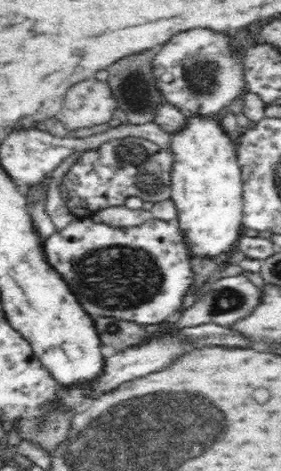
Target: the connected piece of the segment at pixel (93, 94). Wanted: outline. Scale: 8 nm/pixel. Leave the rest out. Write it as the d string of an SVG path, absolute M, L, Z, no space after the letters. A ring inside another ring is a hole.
M95 79L77 85L77 89L73 89L73 93L67 95L64 108L57 118L65 126L65 129L70 131L105 123L112 116L115 109L115 98L113 98L108 83Z

